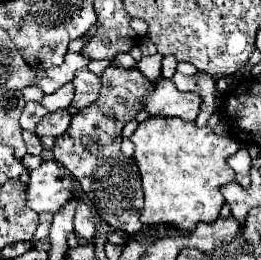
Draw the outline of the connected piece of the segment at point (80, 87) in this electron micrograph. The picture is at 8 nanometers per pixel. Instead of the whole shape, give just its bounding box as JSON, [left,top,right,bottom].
[73,68,101,108]

